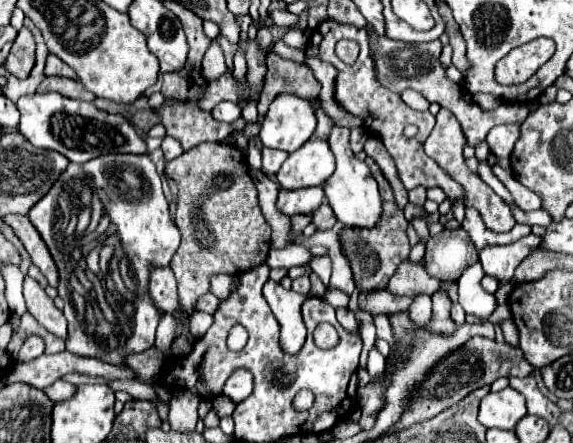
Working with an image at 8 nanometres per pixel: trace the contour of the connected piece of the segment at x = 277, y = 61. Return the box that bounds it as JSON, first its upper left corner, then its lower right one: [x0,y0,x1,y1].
[258,52,320,116]

